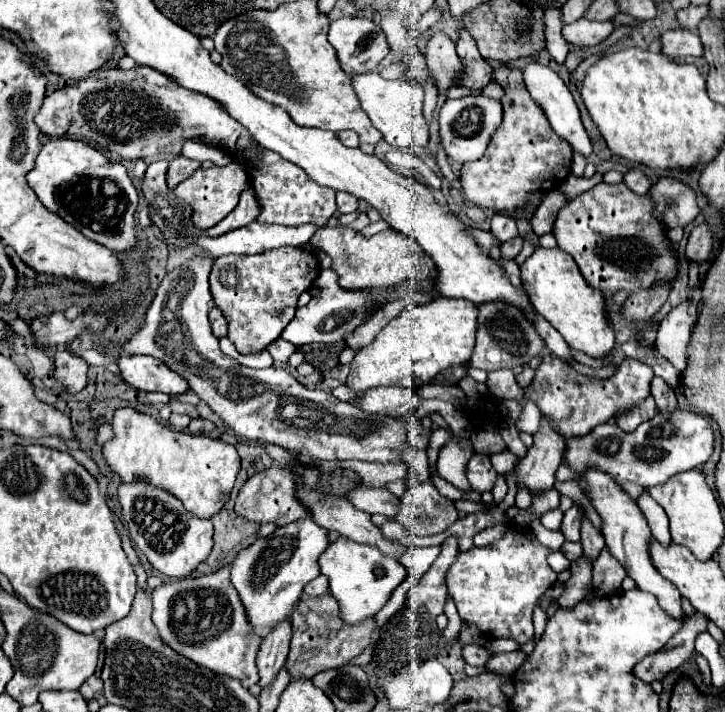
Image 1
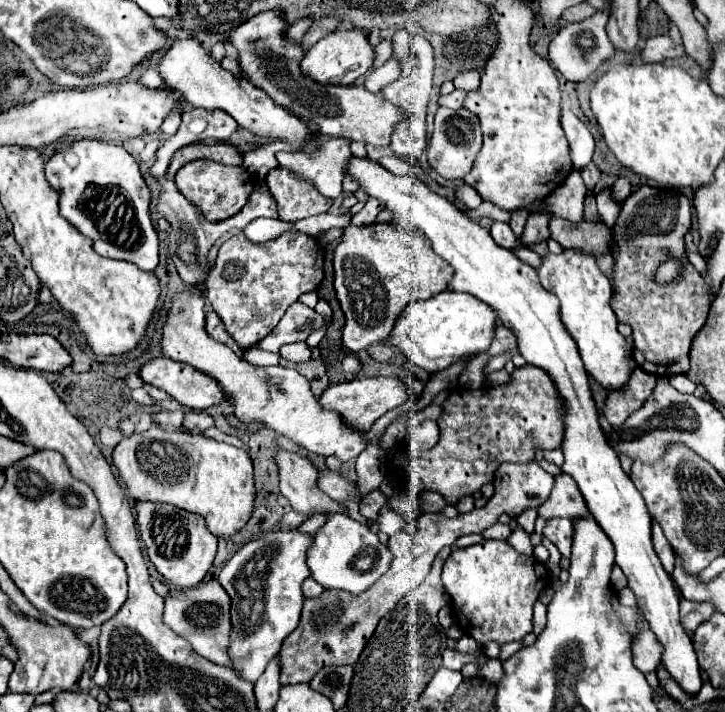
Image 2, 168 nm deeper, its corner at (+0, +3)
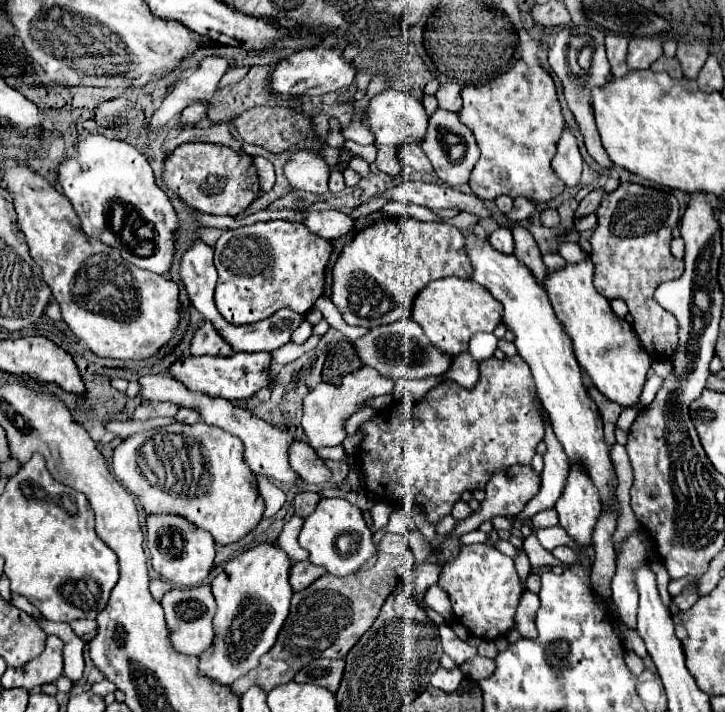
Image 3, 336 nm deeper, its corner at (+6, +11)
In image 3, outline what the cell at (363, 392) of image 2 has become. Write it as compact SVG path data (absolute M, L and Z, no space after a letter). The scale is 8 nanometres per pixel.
M361 366L357 372L351 372L343 376L339 384L331 382L321 382L313 392L309 392L303 400L303 430L309 438L309 444L313 448L323 448L323 446L337 446L345 440L345 422L361 410L367 400L373 400L383 394L391 394L395 386L393 378L387 378L379 374L371 366Z

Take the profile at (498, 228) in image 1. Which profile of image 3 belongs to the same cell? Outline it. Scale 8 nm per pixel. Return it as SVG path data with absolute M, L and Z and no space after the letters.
M499 226L491 236L489 236L489 242L495 250L503 252L503 254L511 254L513 252L513 236L511 236L511 230L505 228L505 226Z

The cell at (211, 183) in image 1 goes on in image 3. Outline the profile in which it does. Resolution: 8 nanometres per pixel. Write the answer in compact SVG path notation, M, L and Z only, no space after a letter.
M189 142L181 144L165 158L163 164L165 184L191 208L205 214L237 216L261 192L253 158L245 152L233 152L227 146Z

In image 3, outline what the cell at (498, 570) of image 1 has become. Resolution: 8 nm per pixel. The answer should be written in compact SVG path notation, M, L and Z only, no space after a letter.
M469 544L459 548L457 556L441 570L439 584L449 594L453 614L471 636L497 640L515 626L515 612L523 594L523 584L515 570L513 558L501 554L495 546Z

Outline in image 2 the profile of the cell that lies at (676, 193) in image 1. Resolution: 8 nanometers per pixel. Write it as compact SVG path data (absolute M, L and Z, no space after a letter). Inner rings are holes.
M639 186L623 204L617 216L617 222L613 226L613 236L617 236L617 248L613 248L611 256L615 260L613 266L613 298L611 308L619 322L629 324L633 328L633 358L639 364L641 370L653 374L653 376L665 376L671 374L685 374L689 370L689 348L695 338L695 334L703 328L709 312L709 296L707 296L707 284L703 276L687 262L685 258L685 244L683 236L691 228L691 204L689 200L677 192L677 190L659 190L651 186ZM675 258L681 262L681 274L673 282L657 282L655 272L657 268L669 260Z

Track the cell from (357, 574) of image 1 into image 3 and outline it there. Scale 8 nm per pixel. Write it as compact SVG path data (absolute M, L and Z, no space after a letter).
M321 498L315 512L305 518L299 534L299 544L309 552L311 564L325 568L333 576L355 574L375 554L373 534L367 528L361 510L343 498Z

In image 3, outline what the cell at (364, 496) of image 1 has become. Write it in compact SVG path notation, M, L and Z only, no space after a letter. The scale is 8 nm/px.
M295 442L289 452L291 466L295 466L295 472L299 472L301 480L309 484L323 486L331 480L331 470L325 466L325 462L317 456L317 452L303 442Z

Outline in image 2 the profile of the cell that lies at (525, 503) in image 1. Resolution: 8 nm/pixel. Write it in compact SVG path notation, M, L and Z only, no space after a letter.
M497 524L497 526L491 526L483 532L483 536L487 540L505 540L507 536L511 534L511 528L509 526L503 526L503 524Z

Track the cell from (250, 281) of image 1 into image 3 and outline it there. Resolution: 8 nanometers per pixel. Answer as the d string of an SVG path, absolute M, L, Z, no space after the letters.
M269 220L227 230L215 244L215 268L219 272L215 306L235 326L265 320L279 308L305 314L323 292L329 254L329 240L311 234L301 222Z

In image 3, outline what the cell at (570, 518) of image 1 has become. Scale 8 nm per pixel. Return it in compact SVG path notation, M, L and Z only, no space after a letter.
M557 546L557 548L553 548L551 552L553 552L553 556L555 556L557 560L561 560L563 564L569 564L571 560L575 560L575 552L573 552L569 546Z

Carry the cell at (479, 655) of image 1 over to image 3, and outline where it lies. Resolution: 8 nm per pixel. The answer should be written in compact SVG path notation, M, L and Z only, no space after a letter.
M439 626L439 636L441 636L443 650L445 650L459 666L477 656L477 648L473 648L473 646L469 646L467 642L459 640L457 634L455 634L449 626Z

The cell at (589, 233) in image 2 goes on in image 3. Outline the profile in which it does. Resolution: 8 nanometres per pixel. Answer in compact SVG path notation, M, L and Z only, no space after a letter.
M555 208L543 210L543 212L541 212L541 222L543 222L543 226L547 226L547 228L557 228L557 226L559 226L559 214L557 214L557 210L555 210Z

